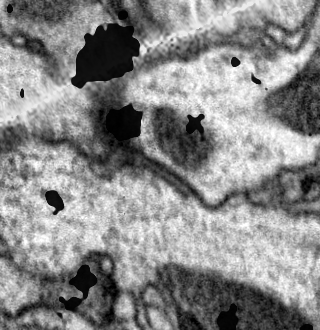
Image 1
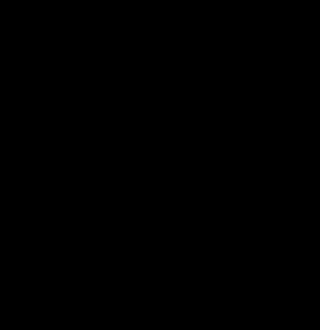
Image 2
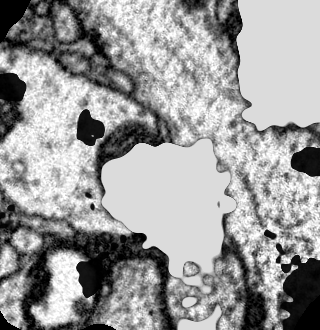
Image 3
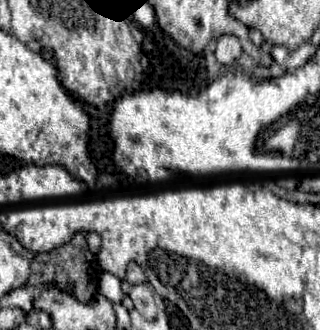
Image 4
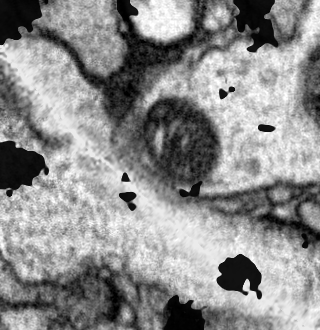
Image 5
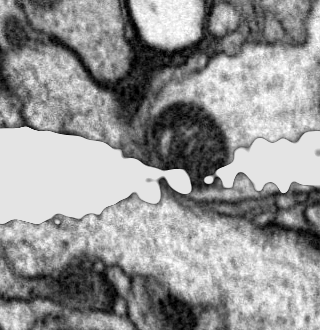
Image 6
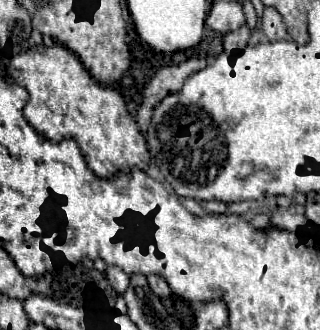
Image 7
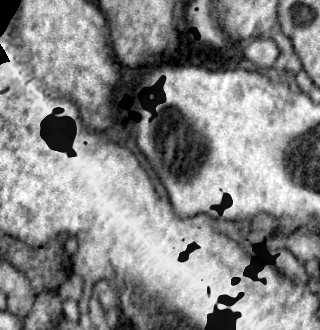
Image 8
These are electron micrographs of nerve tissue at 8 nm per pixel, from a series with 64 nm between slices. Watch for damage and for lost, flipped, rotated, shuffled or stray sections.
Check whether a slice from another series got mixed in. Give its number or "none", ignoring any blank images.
none

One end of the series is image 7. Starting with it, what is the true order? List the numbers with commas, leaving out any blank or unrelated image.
7, 6, 5, 3, 8, 1, 4

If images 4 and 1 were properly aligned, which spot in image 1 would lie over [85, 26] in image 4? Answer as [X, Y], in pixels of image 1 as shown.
[70, 21]

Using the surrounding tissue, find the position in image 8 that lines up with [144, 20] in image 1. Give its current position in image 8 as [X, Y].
[202, 15]

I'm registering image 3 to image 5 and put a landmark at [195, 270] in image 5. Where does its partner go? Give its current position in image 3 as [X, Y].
[199, 67]

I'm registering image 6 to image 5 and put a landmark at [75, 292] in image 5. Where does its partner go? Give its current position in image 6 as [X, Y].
[69, 287]

